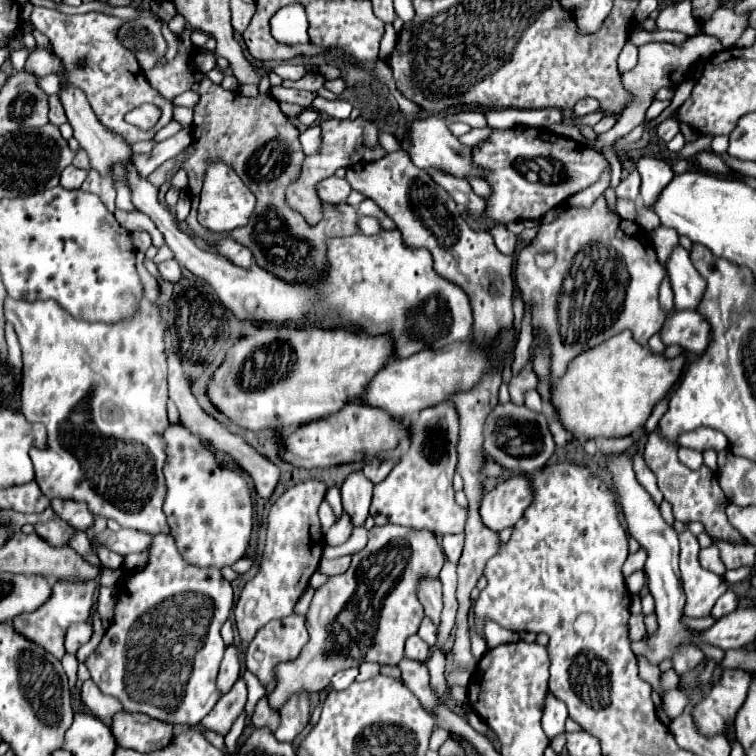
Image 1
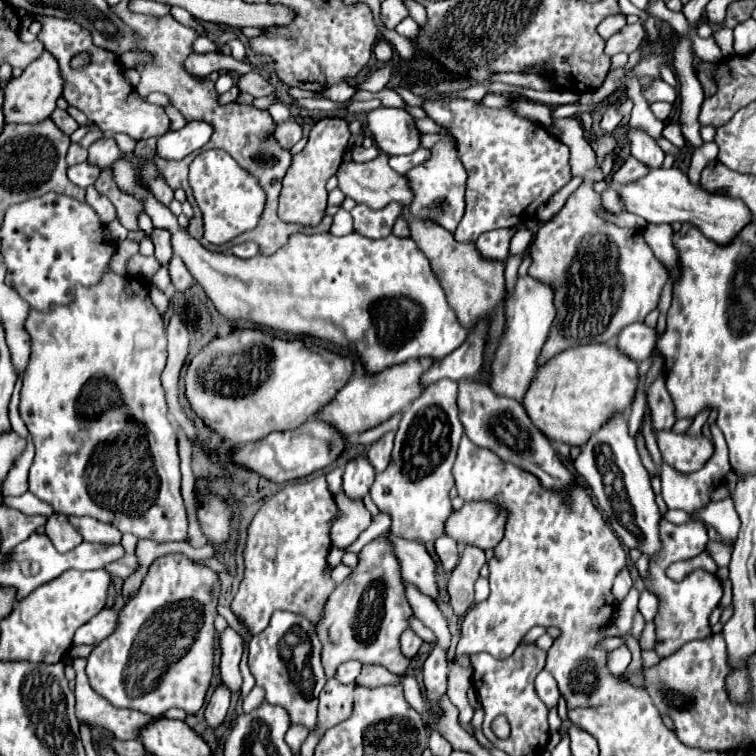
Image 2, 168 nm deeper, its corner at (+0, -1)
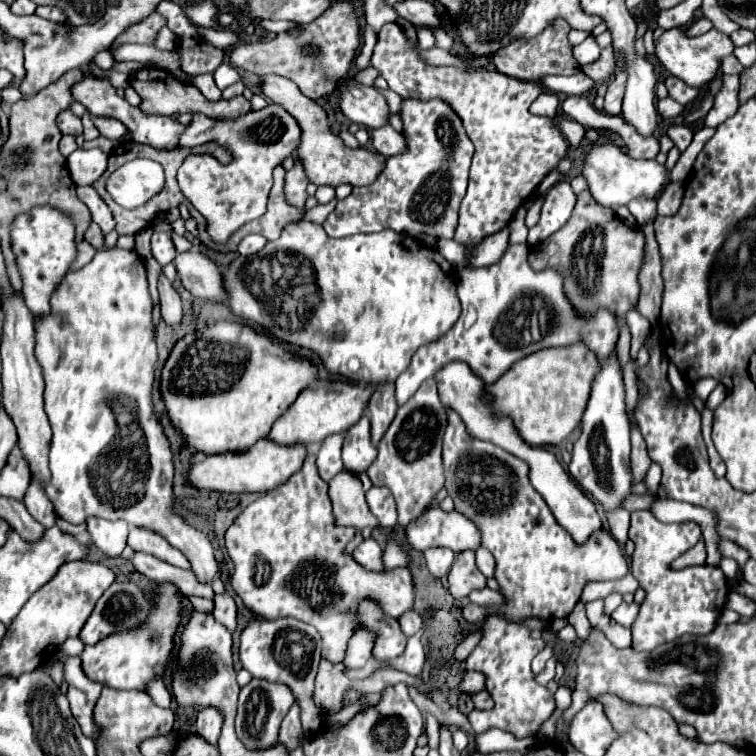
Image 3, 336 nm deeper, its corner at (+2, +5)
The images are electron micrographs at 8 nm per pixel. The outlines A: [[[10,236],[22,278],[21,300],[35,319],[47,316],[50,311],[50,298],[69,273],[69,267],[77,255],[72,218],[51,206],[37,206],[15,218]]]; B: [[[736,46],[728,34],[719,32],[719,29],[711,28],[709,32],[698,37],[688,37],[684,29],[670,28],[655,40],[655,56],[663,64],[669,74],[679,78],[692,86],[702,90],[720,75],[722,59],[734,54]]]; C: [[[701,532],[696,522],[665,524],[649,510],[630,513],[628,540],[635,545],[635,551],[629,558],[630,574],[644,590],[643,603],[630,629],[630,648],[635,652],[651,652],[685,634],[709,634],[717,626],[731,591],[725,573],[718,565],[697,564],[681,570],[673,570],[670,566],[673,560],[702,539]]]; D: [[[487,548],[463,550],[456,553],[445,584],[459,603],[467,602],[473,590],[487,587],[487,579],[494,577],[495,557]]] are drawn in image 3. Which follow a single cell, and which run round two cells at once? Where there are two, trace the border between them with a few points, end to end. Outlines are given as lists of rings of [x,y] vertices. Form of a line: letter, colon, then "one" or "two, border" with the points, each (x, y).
A: one
B: one
C: one
D: two, border (475, 551), (474, 563), (487, 578)

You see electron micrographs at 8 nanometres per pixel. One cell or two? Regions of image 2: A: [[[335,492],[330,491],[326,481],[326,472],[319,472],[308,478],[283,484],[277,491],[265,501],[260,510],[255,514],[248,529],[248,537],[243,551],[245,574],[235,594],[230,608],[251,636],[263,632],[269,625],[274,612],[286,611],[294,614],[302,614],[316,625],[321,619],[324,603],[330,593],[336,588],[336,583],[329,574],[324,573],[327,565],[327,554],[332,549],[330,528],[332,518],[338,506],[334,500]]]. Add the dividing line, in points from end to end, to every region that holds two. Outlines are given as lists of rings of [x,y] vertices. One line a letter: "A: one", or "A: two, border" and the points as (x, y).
A: one

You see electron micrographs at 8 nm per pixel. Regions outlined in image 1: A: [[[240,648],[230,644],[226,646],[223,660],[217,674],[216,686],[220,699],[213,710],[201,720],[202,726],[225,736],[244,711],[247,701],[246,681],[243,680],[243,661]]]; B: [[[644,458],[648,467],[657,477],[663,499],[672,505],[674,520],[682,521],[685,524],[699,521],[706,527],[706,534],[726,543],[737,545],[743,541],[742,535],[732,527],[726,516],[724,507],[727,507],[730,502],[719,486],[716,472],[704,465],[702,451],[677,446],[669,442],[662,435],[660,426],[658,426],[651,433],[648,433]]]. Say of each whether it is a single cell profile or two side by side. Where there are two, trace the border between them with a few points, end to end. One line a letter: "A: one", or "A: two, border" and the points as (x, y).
A: two, border (241, 675), (229, 690), (220, 696)
B: two, border (678, 446), (677, 457), (684, 464), (691, 469), (699, 469), (703, 464)

